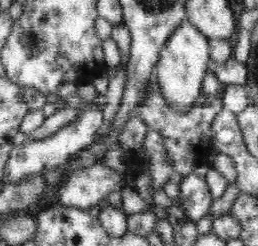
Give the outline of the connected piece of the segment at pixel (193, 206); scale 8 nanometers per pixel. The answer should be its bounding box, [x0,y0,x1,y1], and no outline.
[177,172,213,222]

